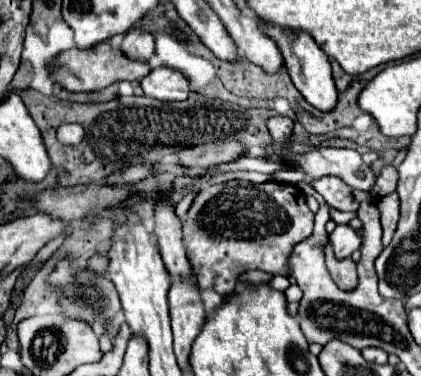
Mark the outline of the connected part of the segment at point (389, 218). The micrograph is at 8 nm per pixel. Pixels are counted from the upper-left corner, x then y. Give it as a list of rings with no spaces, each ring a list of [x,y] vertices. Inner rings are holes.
[[[387,194],[377,200],[379,212],[381,212],[381,226],[383,226],[383,246],[387,246],[395,234],[397,220],[399,220],[399,196]]]

